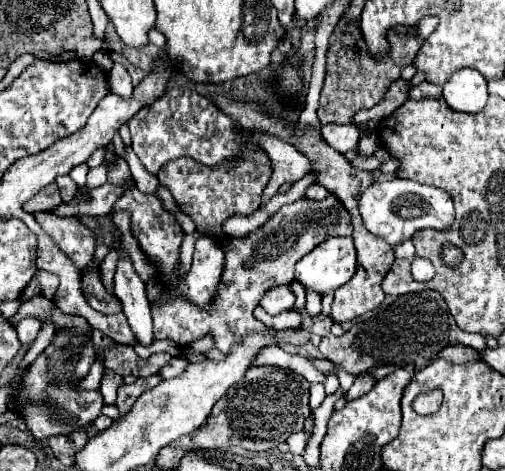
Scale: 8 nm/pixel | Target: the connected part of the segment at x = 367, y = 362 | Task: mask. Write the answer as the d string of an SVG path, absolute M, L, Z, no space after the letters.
M420 291L418 301L414 293L402 295L376 317L368 319L366 327L364 323L356 323L342 337L326 335L320 343L320 353L328 361L338 363L350 375L360 375L376 365L406 365L416 363L418 359L434 359L444 347L456 341L474 347L476 351L482 351L482 347L486 345L482 335L468 335L458 329L452 315L446 311L446 301L442 299L442 295L438 295L436 291Z

